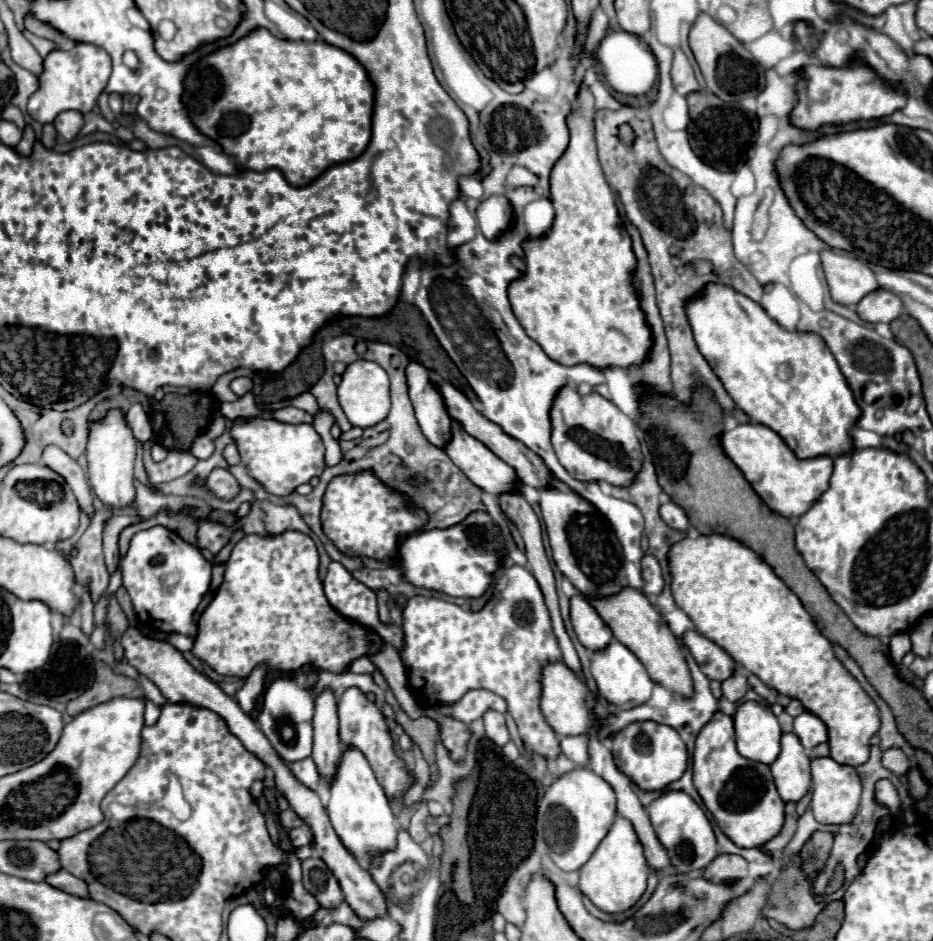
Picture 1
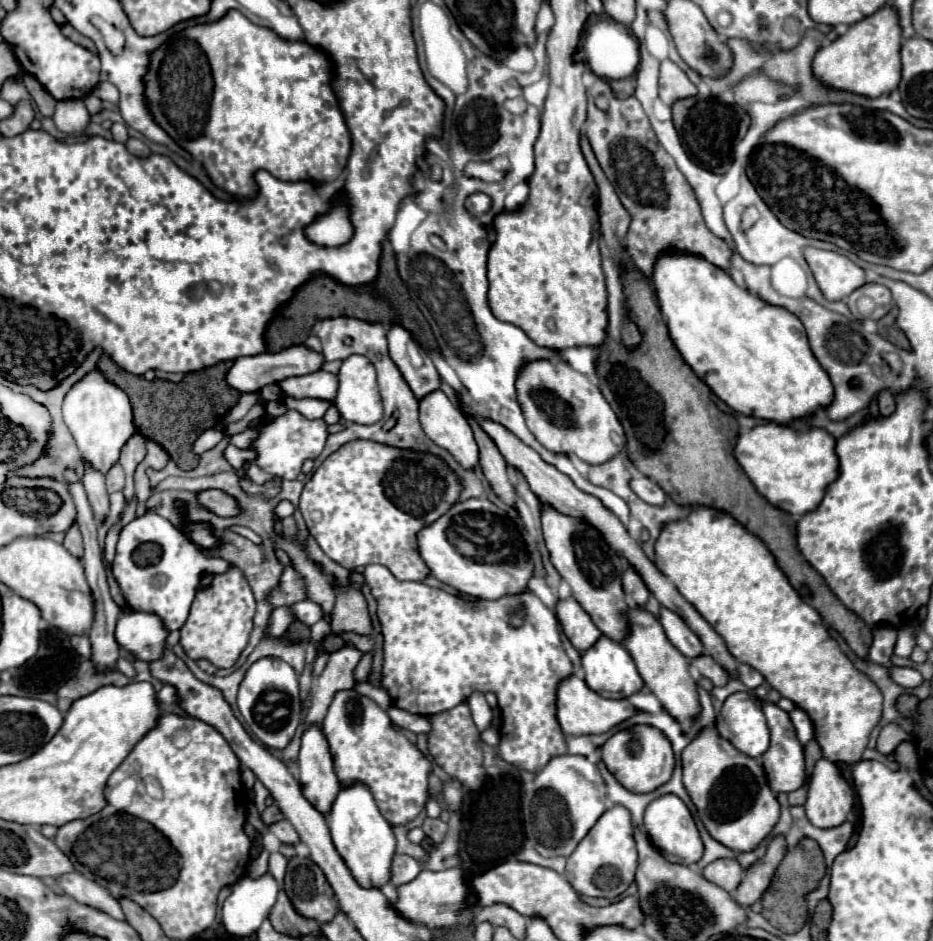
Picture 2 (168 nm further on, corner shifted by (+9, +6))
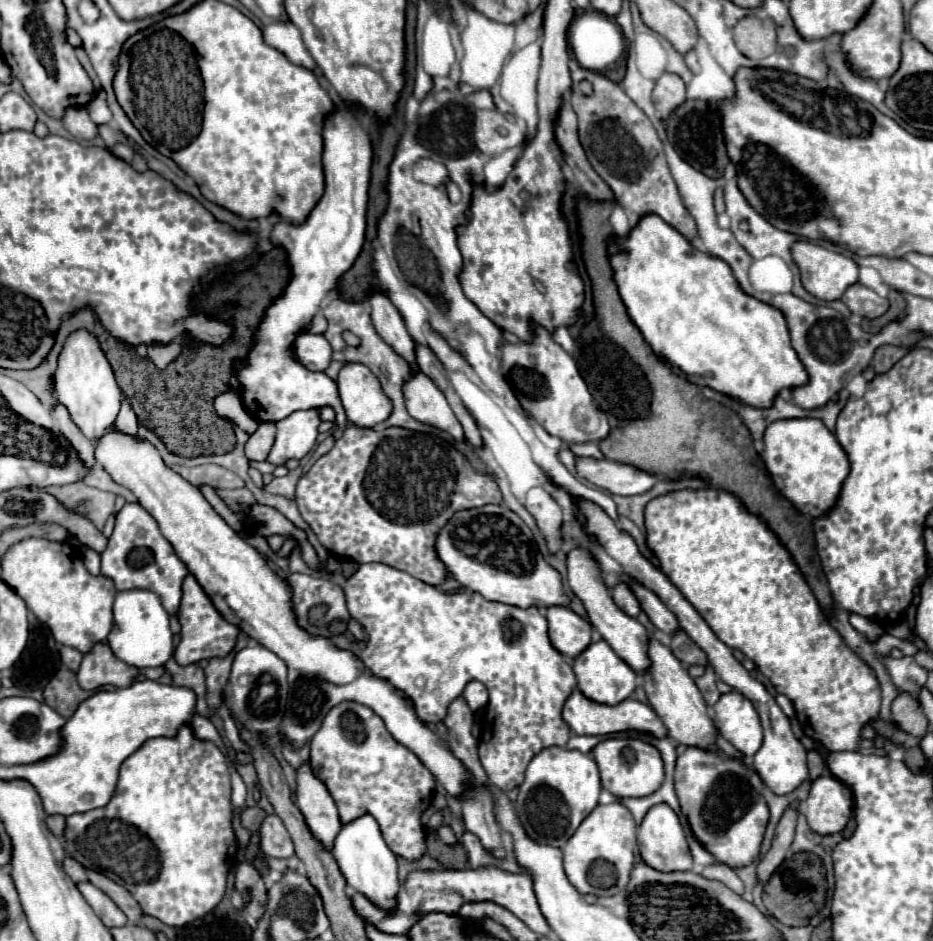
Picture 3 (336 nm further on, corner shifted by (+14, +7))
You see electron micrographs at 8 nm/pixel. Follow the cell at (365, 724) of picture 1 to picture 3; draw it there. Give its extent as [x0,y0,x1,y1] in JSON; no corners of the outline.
[310,701,436,861]

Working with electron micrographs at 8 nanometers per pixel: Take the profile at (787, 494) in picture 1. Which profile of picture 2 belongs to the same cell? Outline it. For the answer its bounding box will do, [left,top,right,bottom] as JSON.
[735,424,837,516]

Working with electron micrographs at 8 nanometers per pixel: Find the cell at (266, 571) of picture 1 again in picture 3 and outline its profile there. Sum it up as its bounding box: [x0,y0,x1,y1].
[174,573,238,665]

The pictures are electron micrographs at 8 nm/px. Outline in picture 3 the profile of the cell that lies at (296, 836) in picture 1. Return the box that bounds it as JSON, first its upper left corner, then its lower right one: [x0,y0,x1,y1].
[260,815,292,857]

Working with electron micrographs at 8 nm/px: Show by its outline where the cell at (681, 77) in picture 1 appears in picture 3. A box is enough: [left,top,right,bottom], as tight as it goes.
[654,73,686,119]

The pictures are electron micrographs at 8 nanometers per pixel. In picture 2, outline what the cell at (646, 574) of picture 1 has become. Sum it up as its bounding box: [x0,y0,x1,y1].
[623,566,651,608]

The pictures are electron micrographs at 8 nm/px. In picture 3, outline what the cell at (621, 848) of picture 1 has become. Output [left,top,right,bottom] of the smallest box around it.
[564,803,636,895]

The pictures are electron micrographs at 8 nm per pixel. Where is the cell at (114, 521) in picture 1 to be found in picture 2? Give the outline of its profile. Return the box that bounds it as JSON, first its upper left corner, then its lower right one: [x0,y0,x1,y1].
[83,466,109,522]

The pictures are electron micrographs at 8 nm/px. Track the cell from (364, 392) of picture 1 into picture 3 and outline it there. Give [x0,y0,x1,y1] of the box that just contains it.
[338,363,392,427]

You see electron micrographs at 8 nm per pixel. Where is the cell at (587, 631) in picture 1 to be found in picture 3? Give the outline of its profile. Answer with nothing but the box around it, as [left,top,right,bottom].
[546,607,592,657]

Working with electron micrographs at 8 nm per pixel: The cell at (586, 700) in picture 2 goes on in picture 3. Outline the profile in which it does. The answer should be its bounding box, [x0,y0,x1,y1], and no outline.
[564,691,666,739]

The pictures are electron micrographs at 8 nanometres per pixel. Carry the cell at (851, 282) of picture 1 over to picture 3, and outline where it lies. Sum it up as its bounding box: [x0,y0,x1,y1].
[792,241,858,301]

